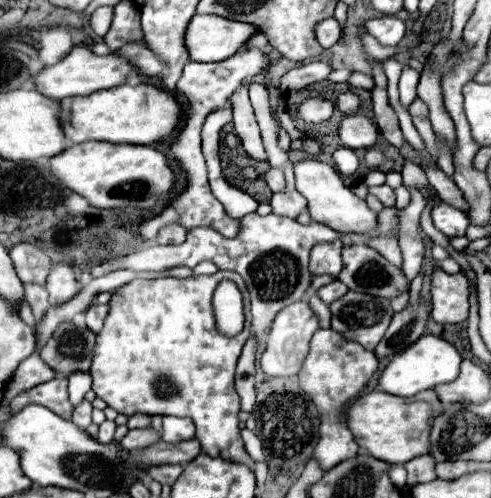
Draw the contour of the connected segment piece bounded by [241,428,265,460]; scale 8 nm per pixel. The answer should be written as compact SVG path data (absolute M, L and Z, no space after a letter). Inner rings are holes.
M247 428L241 430L241 438L245 442L245 450L255 458L255 460L265 460L263 458L263 446L261 446L261 440Z

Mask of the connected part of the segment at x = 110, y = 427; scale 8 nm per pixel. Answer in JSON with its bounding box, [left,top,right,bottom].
[97,420,115,444]

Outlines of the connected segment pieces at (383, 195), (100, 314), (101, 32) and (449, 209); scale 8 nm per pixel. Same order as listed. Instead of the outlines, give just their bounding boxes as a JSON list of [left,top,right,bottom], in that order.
[[369,184,395,206],[85,306,109,333],[91,6,113,38],[431,204,469,238]]

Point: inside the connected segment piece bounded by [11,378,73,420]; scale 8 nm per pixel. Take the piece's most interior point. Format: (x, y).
(53, 394)

